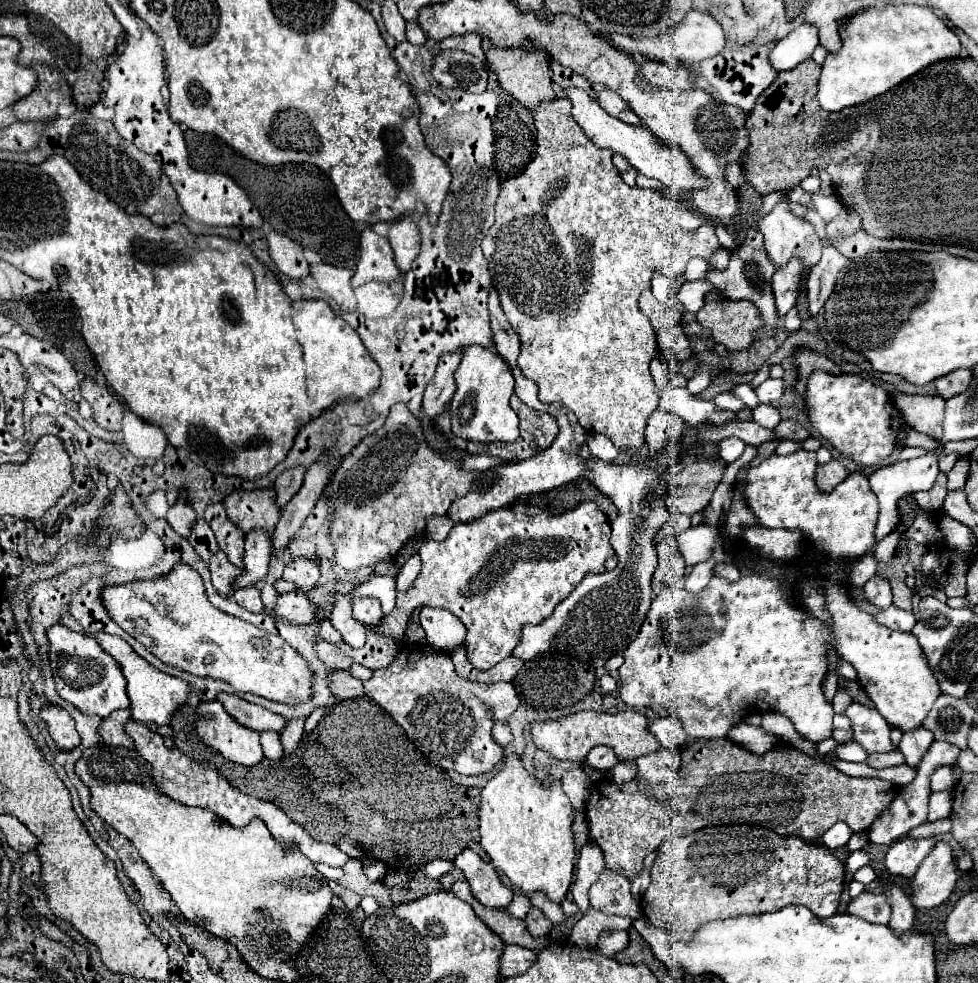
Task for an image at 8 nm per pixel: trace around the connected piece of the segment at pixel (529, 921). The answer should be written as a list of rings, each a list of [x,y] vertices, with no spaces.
[[[530,908],[530,912],[524,918],[524,922],[526,922],[526,928],[528,928],[528,932],[532,936],[546,936],[550,932],[550,928],[552,928],[552,922],[538,908]]]

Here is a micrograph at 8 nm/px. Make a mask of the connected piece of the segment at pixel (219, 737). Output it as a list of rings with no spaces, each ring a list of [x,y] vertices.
[[[208,700],[208,702],[200,702],[196,708],[196,732],[202,738],[202,742],[206,746],[216,748],[226,760],[242,764],[242,766],[256,766],[264,754],[262,754],[262,746],[260,746],[260,734],[256,734],[256,730],[248,730],[246,726],[240,726],[236,720],[230,718],[230,714],[224,710],[224,706],[218,700]]]

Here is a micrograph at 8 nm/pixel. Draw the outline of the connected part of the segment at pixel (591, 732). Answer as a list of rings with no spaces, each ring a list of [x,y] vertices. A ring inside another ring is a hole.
[[[626,710],[618,714],[602,714],[602,712],[576,712],[568,718],[560,718],[556,722],[542,722],[532,724],[532,738],[534,744],[560,760],[584,760],[586,754],[596,744],[606,744],[614,748],[620,760],[626,758],[640,758],[644,754],[660,750],[658,740],[646,730],[648,718],[636,710]]]

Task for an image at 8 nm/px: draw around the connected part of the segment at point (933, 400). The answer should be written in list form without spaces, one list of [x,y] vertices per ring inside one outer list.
[[[896,392],[892,394],[894,406],[902,412],[908,426],[914,426],[918,432],[932,436],[934,440],[942,438],[942,418],[944,418],[944,398],[940,396],[910,396]]]

